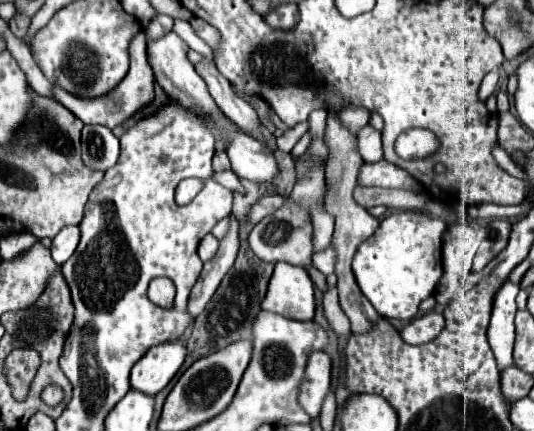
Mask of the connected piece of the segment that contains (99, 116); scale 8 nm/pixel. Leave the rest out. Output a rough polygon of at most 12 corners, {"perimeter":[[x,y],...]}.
{"perimeter":[[146,34],[130,40],[130,70],[114,90],[52,94],[84,124],[122,124],[154,98]]}

